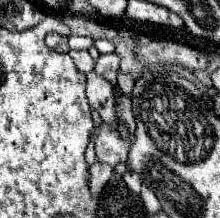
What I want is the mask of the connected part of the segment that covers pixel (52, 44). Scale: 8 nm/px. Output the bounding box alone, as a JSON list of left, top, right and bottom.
[45,34,69,54]

